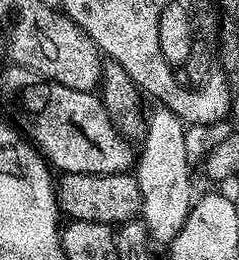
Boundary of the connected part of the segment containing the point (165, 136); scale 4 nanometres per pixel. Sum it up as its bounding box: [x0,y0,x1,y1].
[135,108,195,244]

